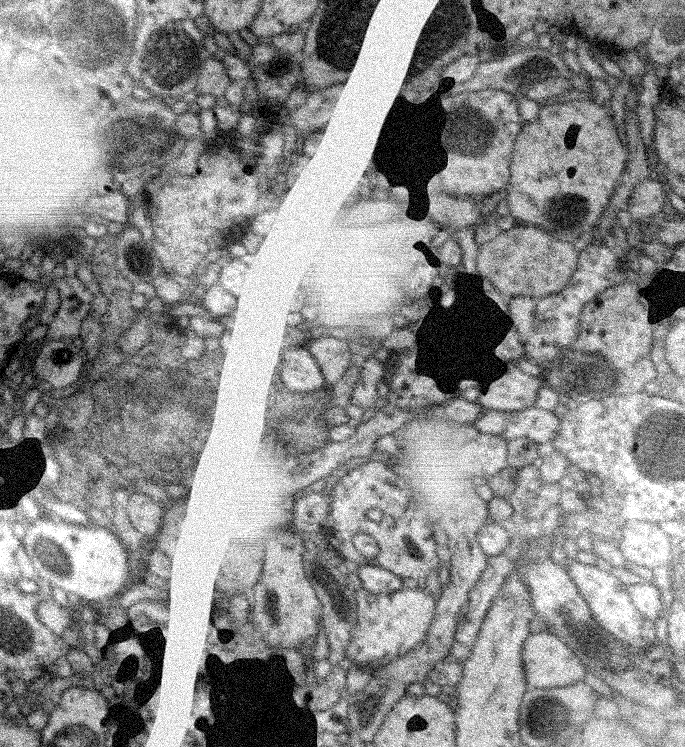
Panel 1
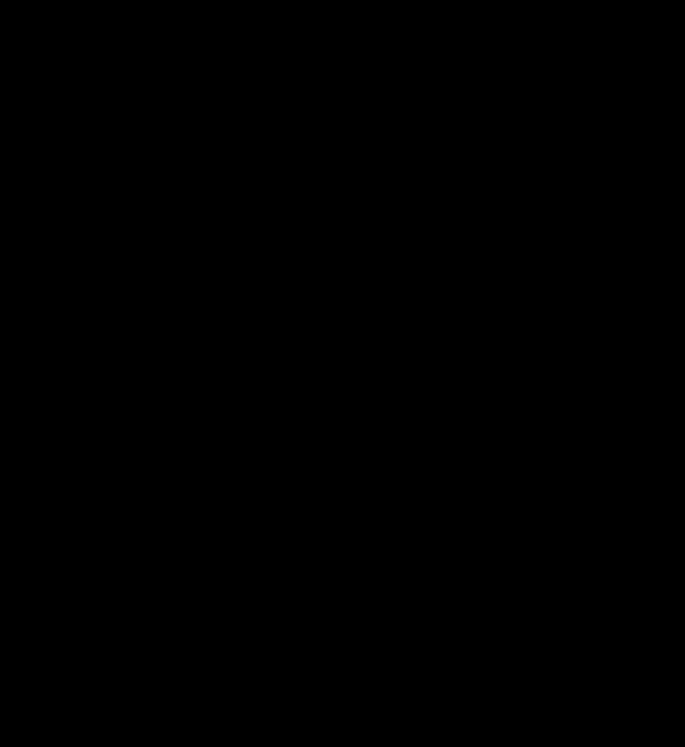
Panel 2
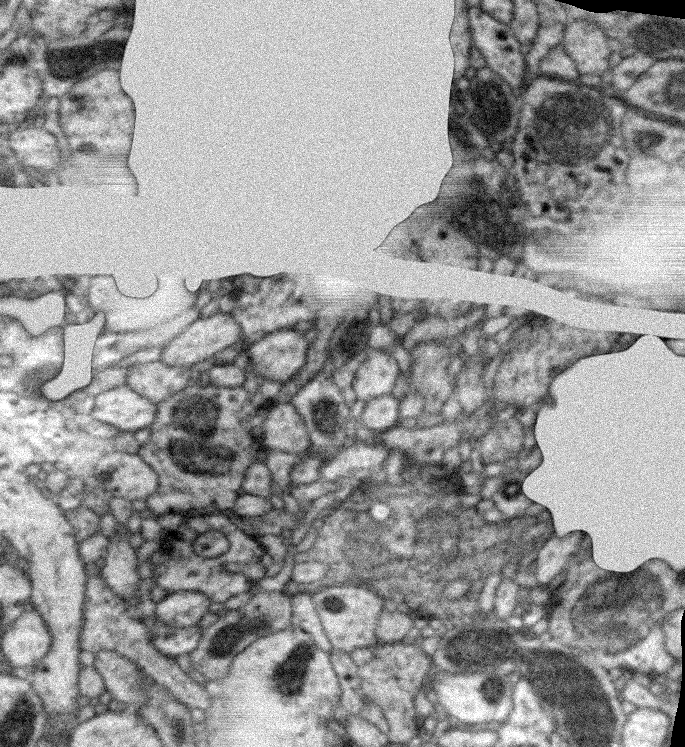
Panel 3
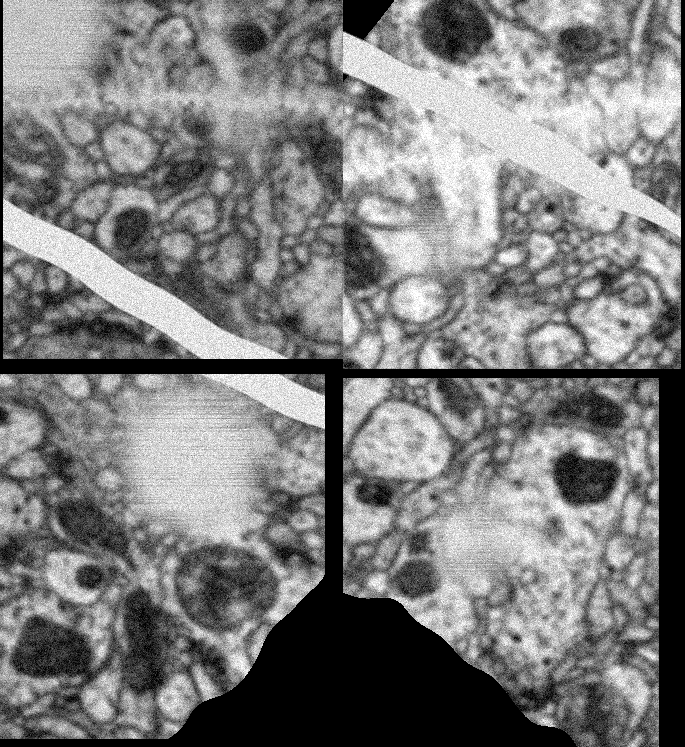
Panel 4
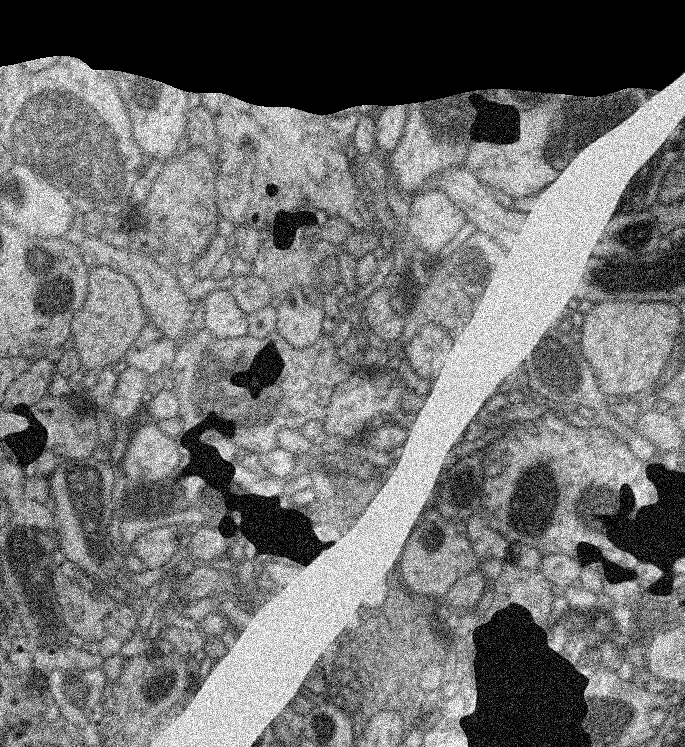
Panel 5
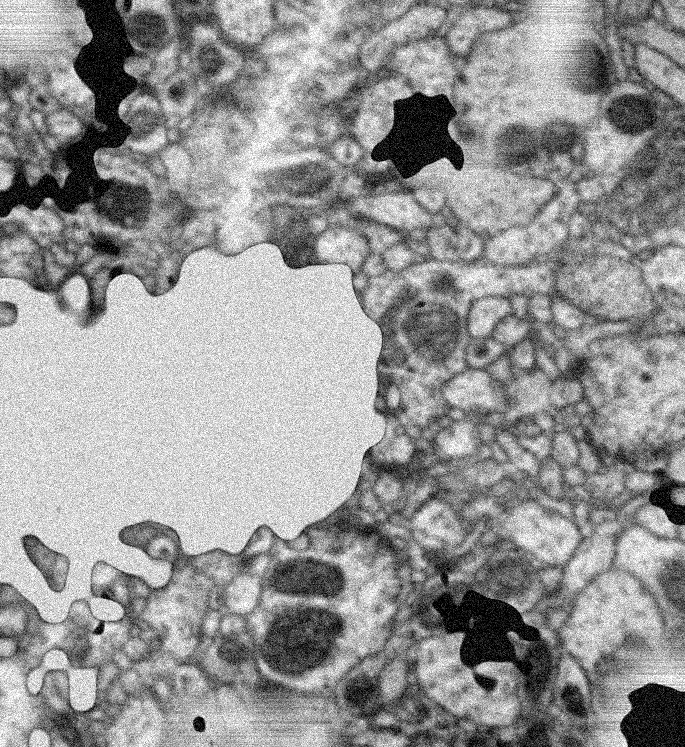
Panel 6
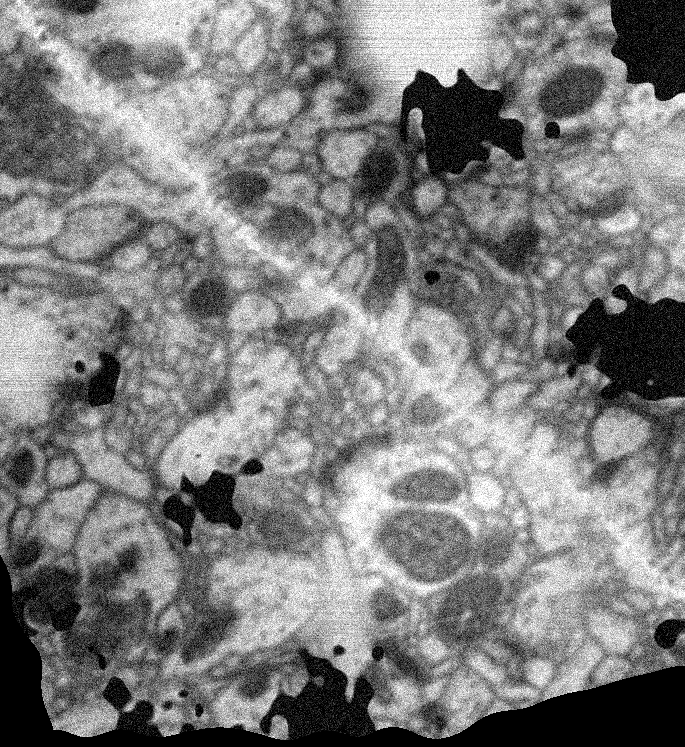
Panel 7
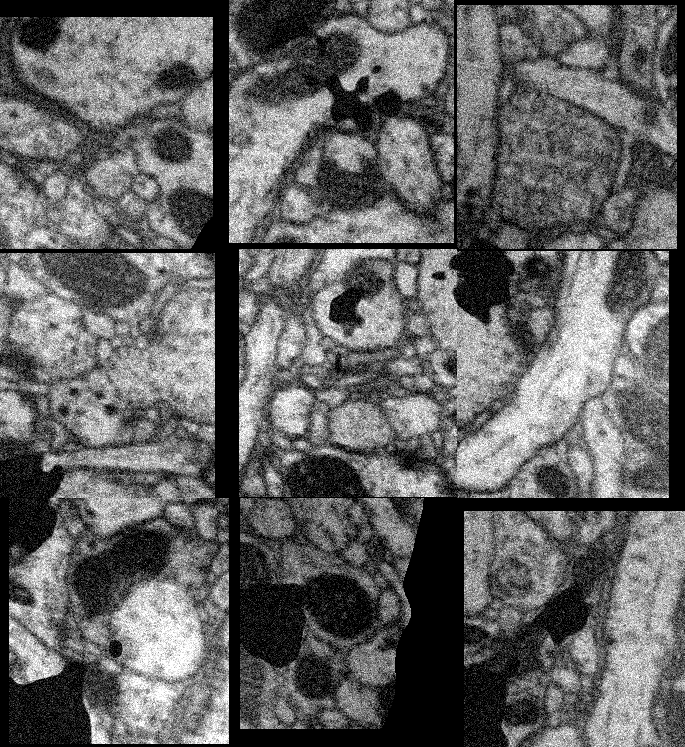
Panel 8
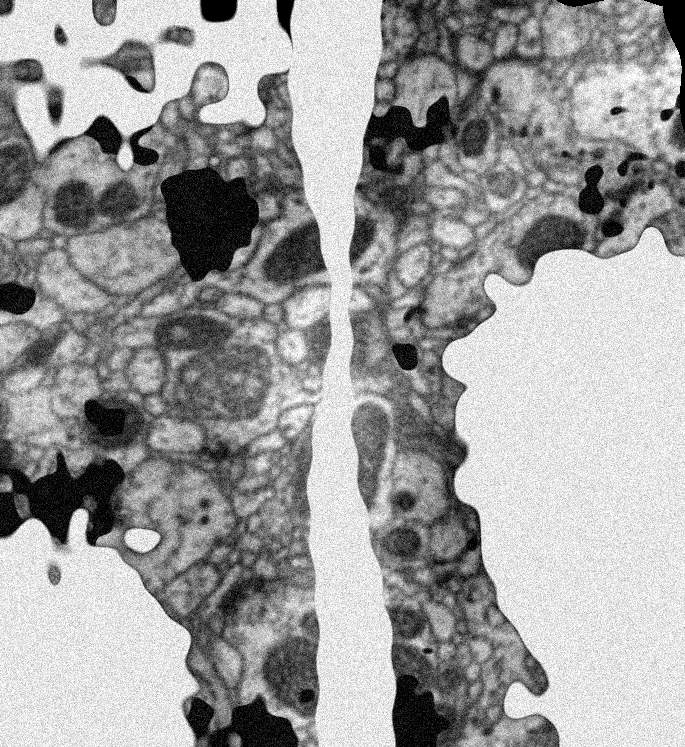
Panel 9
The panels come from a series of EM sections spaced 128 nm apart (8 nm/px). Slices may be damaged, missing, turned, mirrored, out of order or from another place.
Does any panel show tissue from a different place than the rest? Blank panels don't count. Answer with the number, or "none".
8

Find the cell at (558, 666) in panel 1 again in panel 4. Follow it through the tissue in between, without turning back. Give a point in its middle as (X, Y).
(420, 300)

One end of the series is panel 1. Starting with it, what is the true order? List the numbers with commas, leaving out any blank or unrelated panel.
1, 3, 4, 5, 6, 7, 9

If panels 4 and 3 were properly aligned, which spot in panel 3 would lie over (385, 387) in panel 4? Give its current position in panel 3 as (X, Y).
(74, 713)

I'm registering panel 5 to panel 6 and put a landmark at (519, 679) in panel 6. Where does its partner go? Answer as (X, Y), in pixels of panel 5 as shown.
(629, 295)

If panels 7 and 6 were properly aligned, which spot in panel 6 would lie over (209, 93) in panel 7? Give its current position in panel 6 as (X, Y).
(459, 184)

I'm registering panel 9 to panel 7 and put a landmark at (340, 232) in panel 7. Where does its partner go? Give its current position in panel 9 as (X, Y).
(286, 381)

